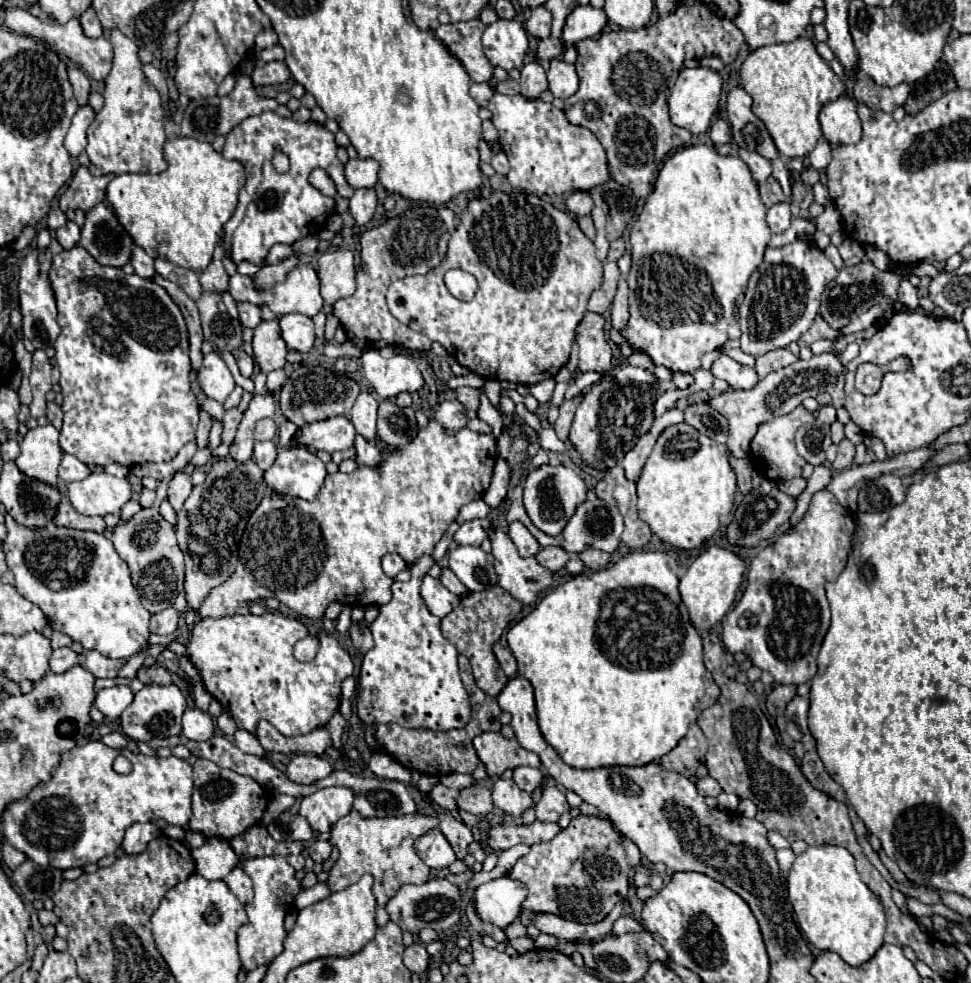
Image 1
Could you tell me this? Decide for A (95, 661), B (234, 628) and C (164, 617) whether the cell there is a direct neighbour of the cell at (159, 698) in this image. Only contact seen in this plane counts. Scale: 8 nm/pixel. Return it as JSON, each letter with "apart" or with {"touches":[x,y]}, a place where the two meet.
{"A":"apart","B":"apart","C":"apart"}

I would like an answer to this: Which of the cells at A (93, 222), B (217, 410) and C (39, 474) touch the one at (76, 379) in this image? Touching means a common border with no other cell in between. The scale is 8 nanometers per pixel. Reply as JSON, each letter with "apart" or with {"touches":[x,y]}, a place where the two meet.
{"A":{"touches":[94,258]},"B":{"touches":[191,390]},"C":{"touches":[58,441]}}

